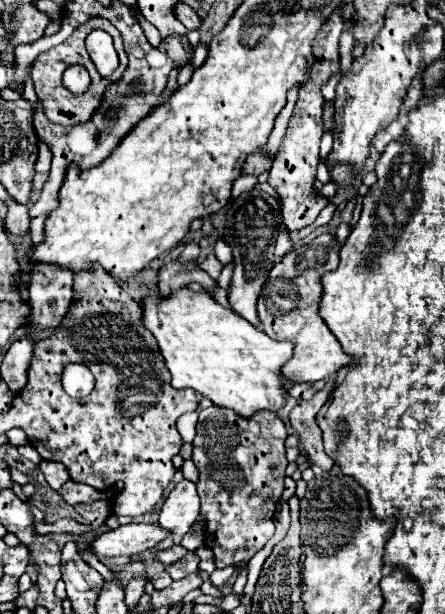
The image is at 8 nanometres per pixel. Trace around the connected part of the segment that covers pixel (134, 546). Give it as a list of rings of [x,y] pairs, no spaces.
[[[129,523],[97,535],[97,539],[91,541],[85,551],[97,557],[117,557],[117,555],[131,557],[143,553],[145,549],[153,549],[167,535],[169,531],[161,529],[159,525]]]

